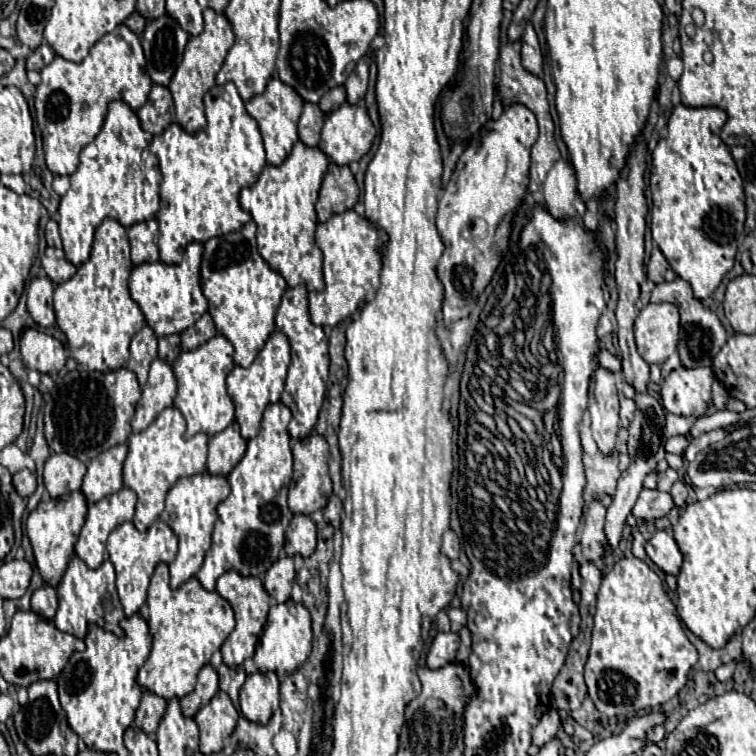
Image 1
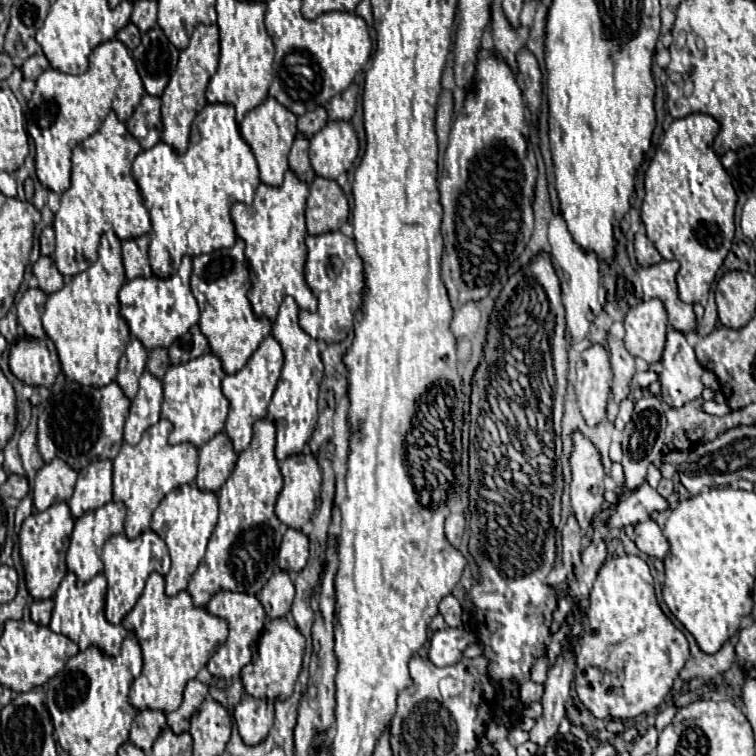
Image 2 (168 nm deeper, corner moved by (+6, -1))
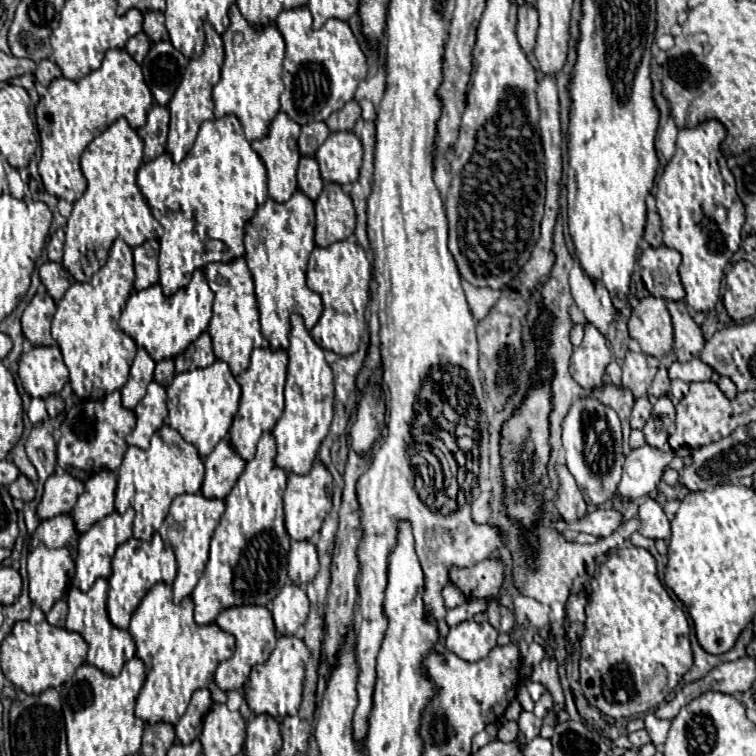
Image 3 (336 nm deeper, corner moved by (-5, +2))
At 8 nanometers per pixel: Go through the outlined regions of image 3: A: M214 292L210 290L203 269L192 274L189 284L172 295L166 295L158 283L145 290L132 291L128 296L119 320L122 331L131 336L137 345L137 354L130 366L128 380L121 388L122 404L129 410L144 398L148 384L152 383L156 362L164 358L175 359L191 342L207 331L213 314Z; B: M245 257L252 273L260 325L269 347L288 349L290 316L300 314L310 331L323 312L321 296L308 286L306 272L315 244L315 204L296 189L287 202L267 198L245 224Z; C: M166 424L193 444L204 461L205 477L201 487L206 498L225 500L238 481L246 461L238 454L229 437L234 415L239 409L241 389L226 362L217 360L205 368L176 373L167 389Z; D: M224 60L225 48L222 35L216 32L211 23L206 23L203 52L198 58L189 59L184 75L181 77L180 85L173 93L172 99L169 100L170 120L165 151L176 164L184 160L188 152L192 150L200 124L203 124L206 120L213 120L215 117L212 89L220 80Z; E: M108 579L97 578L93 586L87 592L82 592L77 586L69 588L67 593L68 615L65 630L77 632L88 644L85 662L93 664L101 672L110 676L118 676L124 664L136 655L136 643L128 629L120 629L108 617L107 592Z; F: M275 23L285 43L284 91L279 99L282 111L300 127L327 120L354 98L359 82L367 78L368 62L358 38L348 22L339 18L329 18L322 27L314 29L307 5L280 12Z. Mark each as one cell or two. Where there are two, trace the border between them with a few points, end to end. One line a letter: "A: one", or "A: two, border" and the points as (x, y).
A: two, border (137, 347), (141, 345), (155, 362)
B: one
C: two, border (228, 437), (224, 437), (204, 458)
D: one
E: one
F: one

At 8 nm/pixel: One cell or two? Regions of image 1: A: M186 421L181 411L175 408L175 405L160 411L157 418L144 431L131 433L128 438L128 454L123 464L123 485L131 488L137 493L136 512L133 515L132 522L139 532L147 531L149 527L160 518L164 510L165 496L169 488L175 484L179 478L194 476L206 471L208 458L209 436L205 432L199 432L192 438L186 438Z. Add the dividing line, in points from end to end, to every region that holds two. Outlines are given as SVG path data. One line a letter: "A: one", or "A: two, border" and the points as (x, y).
A: one

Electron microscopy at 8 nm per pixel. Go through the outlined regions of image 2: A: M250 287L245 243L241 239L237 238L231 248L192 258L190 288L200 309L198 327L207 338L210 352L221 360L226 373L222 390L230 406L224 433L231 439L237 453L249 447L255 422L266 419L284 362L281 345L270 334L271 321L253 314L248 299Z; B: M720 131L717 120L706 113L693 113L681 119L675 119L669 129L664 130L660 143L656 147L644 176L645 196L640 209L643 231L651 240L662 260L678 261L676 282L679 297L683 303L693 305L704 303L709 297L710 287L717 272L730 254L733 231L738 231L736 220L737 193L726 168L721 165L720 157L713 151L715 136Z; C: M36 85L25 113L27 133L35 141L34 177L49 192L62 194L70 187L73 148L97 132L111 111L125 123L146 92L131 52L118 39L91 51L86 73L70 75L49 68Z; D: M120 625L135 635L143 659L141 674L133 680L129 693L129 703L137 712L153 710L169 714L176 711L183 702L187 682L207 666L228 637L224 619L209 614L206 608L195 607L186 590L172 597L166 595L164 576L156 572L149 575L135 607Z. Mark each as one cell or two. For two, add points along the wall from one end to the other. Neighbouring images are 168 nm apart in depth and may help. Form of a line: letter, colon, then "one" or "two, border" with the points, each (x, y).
A: two, border (270, 334), (250, 354), (239, 370), (233, 374), (226, 375)
B: one
C: one
D: one

